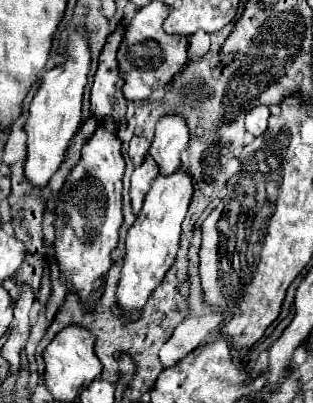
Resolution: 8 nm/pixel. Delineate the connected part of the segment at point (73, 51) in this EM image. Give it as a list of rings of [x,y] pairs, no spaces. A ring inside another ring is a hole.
[[[73,34],[67,40],[67,64],[55,66],[47,74],[43,74],[41,86],[31,102],[29,118],[25,122],[25,134],[27,134],[27,162],[25,162],[25,180],[37,188],[43,190],[51,176],[61,168],[69,142],[75,136],[79,124],[81,124],[81,102],[83,102],[83,88],[87,84],[87,72],[89,72],[89,46],[79,36]]]

